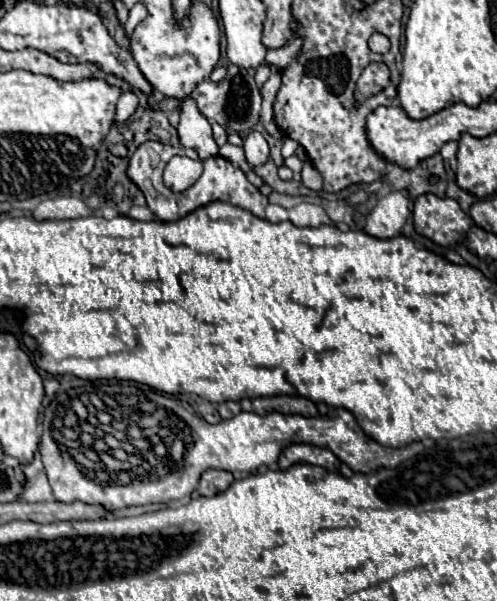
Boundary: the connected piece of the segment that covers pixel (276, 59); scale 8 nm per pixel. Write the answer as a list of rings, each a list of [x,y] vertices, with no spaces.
[[[295,39],[295,41],[289,43],[287,47],[281,47],[281,49],[269,49],[265,61],[267,61],[269,65],[275,65],[275,67],[283,69],[283,67],[287,67],[287,63],[297,55],[299,49],[301,49],[301,39]]]

